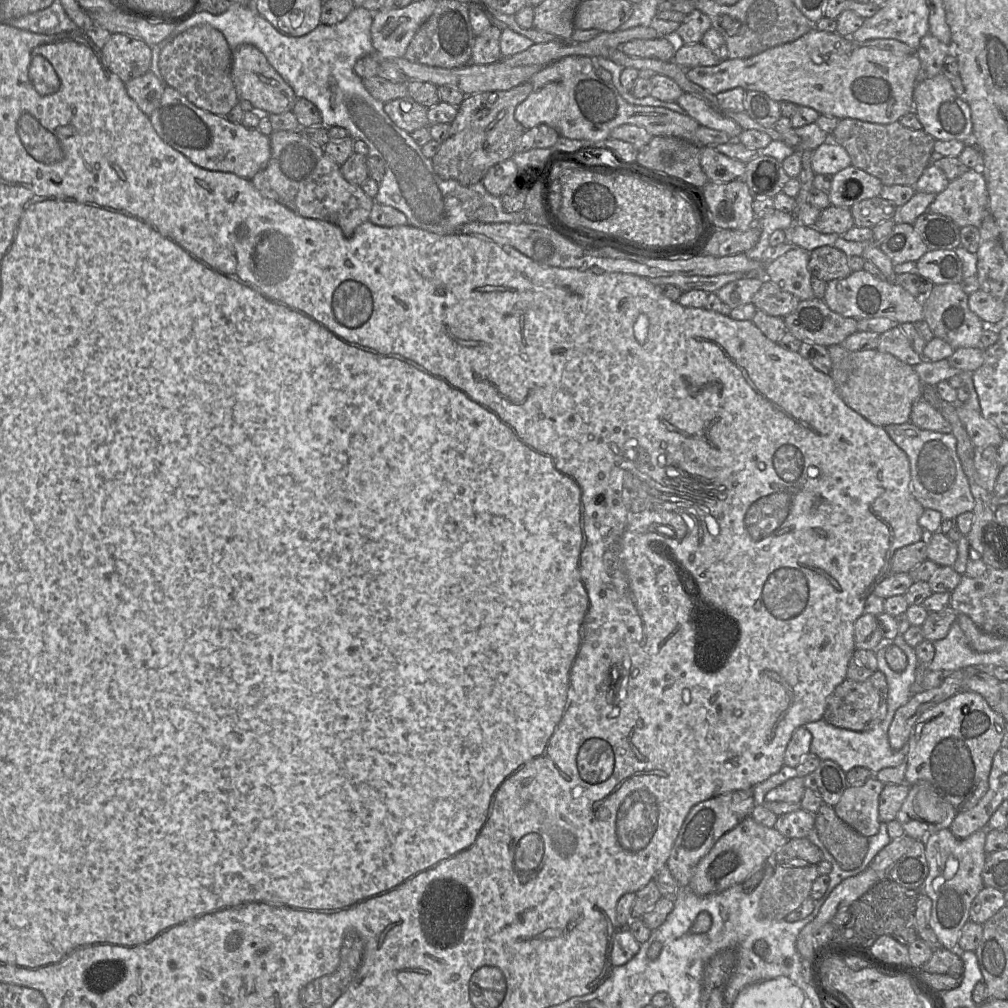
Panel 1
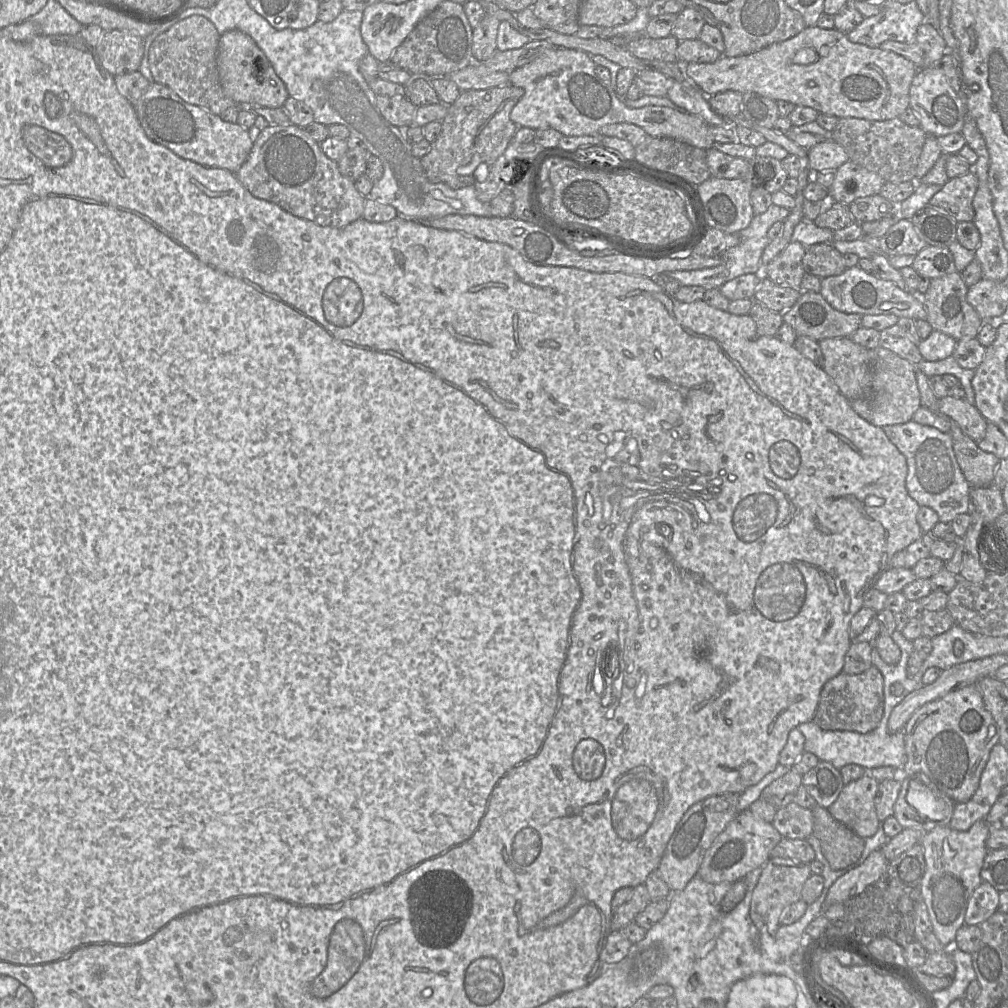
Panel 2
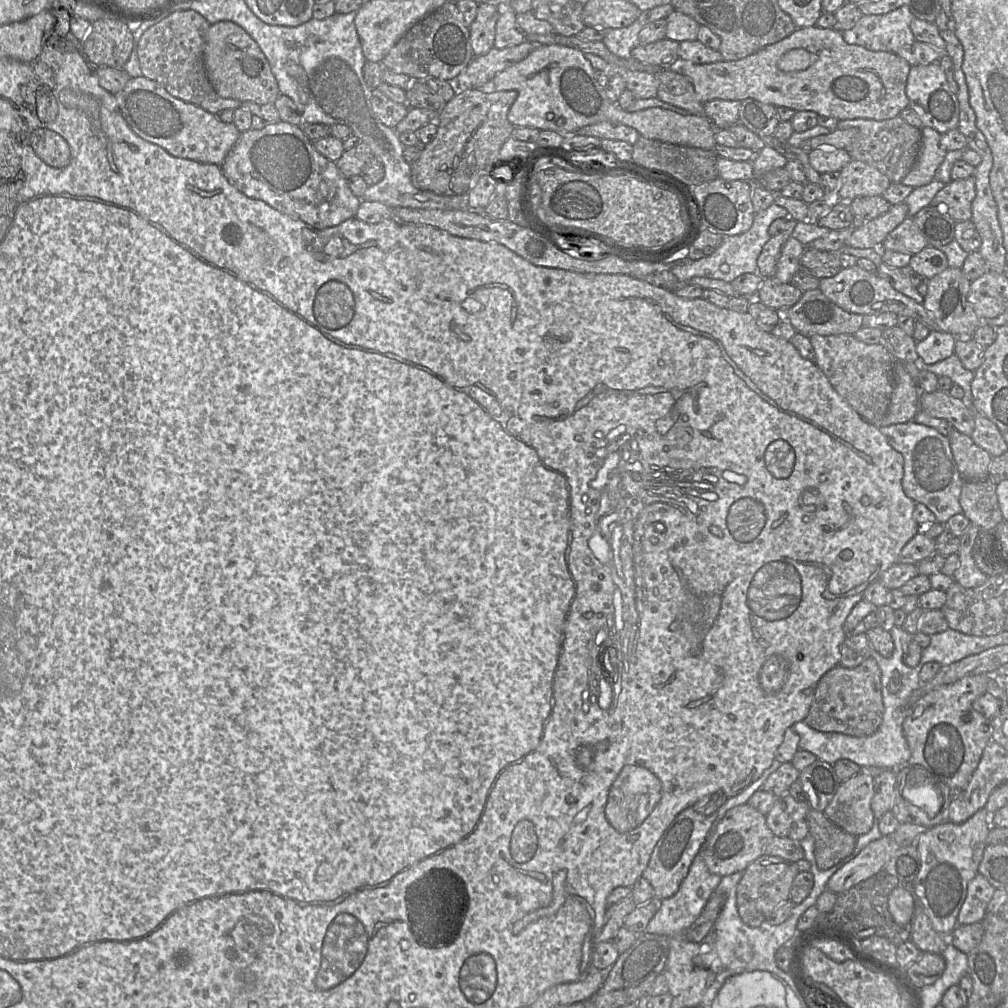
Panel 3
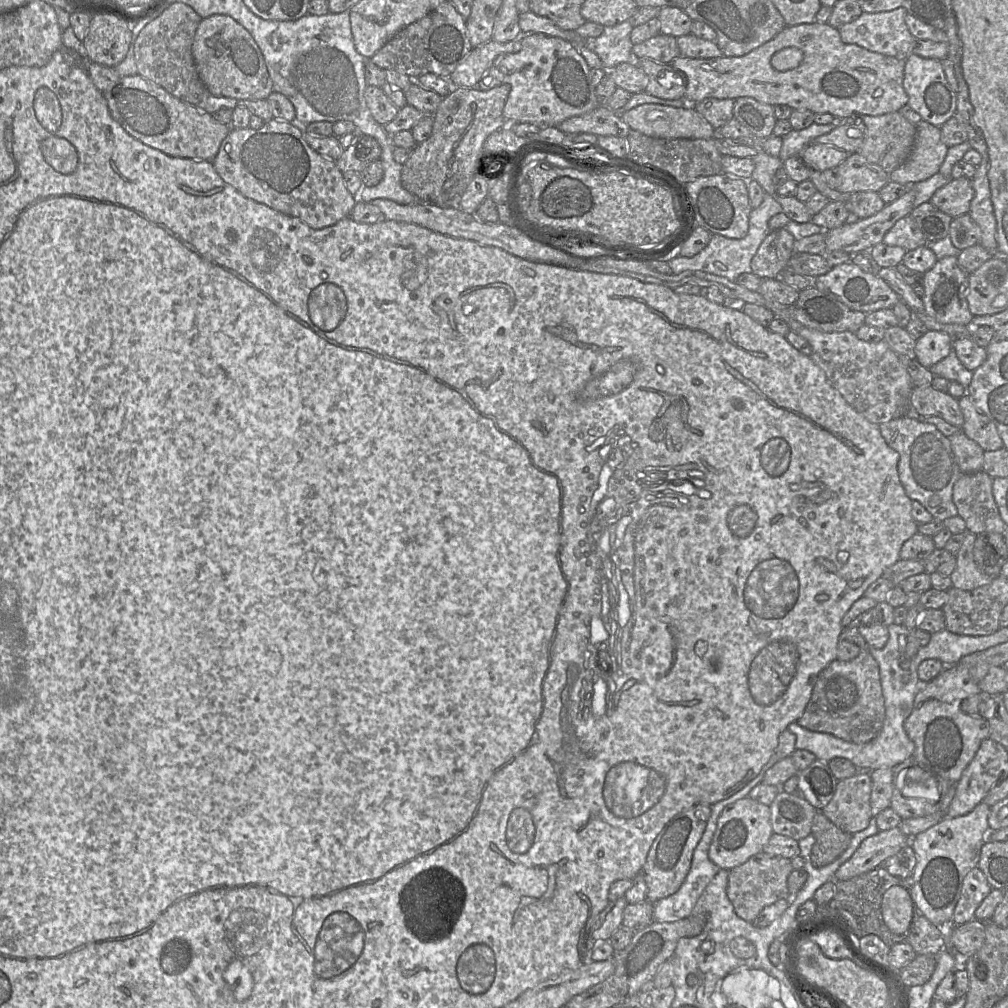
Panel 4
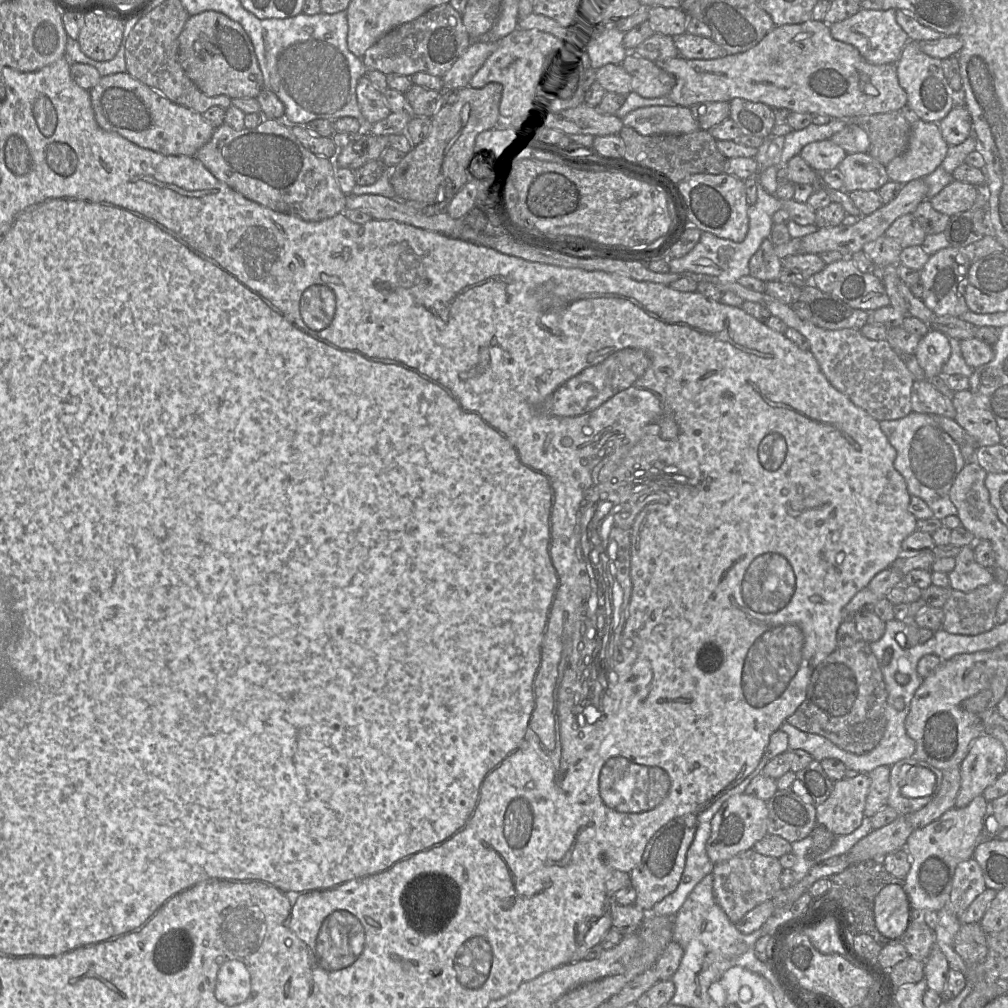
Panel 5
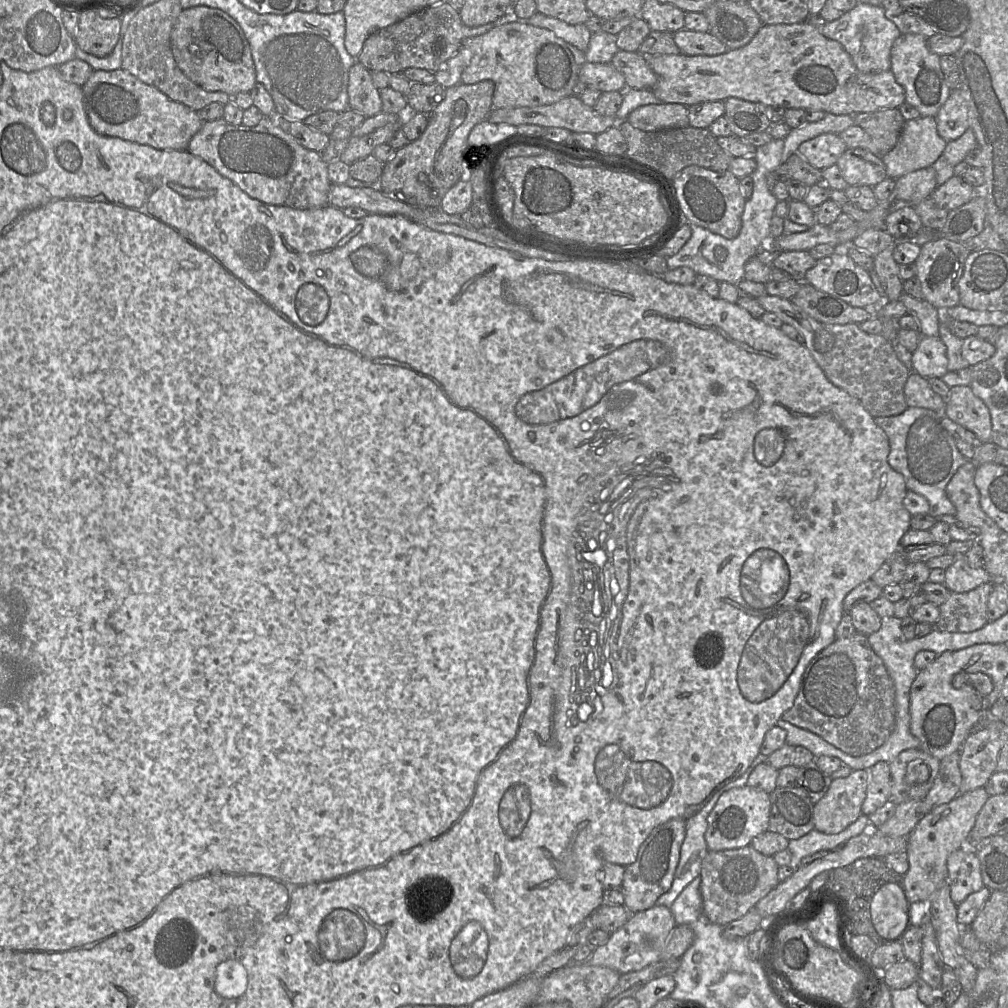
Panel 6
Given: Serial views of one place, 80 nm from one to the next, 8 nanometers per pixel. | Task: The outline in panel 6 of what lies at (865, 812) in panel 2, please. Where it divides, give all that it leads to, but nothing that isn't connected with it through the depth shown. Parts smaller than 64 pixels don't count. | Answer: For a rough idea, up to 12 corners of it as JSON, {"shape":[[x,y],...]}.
{"shape":[[867,770],[832,779],[814,830],[837,834],[862,814]]}

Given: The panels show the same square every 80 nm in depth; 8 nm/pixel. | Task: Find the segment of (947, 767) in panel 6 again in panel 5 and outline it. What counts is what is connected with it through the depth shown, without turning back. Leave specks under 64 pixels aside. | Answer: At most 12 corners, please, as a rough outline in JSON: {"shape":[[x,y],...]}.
{"shape":[[960,767],[942,771],[936,796],[905,815],[912,828],[922,828],[955,807]]}

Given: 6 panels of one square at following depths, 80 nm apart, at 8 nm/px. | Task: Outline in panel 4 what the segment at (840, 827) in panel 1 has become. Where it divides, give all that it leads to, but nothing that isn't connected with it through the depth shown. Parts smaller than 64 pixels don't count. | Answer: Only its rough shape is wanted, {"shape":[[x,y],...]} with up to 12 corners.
{"shape":[[820,811],[814,817],[811,860],[817,868],[837,859],[852,836]]}

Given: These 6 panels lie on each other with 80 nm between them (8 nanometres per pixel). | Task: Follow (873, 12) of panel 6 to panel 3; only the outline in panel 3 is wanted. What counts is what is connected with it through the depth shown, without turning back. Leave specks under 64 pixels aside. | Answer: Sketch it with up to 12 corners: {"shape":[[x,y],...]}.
{"shape":[[904,5],[862,15],[841,34],[848,44],[895,53],[916,41]]}

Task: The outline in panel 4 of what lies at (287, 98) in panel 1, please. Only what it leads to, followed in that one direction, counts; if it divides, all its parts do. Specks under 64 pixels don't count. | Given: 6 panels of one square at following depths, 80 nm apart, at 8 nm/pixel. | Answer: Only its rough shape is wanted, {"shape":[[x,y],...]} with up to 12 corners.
{"shape":[[228,15],[200,21],[192,54],[215,96],[267,100],[259,46]]}

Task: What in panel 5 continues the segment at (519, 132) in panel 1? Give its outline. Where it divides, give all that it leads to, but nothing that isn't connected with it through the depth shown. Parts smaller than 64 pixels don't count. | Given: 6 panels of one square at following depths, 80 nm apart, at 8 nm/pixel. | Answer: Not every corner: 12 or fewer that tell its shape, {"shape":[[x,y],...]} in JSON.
{"shape":[[503,86],[444,89],[392,168],[396,198],[446,208],[469,181]]}

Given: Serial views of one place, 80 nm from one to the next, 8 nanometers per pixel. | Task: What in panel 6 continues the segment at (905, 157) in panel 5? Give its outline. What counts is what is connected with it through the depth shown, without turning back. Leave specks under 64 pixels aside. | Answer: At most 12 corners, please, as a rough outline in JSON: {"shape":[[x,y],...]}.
{"shape":[[935,117],[905,121],[882,157],[898,179],[932,166],[947,141]]}

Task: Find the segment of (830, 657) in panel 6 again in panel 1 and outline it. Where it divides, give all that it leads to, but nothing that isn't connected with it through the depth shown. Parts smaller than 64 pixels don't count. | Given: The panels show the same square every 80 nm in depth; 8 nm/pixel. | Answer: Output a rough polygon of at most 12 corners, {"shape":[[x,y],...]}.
{"shape":[[879,669],[846,678],[827,699],[829,724],[864,732],[887,714]]}

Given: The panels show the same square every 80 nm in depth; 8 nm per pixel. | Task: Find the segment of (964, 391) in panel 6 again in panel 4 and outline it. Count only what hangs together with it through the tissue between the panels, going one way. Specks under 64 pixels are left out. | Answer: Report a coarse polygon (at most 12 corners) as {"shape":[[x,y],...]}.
{"shape":[[968,395],[958,399],[961,431],[984,451],[1004,447],[995,424]]}

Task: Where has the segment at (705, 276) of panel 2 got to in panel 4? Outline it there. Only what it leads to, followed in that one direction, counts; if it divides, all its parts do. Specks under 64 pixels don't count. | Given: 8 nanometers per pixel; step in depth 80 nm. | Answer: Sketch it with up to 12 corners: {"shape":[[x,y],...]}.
{"shape":[[765,192],[750,212],[745,237],[711,234],[690,258],[677,256],[672,273],[703,271],[735,282],[783,212]]}

